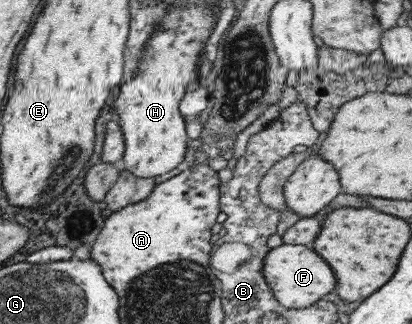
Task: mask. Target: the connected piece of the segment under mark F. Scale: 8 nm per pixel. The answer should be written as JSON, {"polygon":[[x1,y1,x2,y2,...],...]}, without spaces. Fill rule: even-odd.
{"polygon":[[282,243,267,252,261,274,281,306,306,308,319,299,325,299,327,293,333,291,335,287,333,271,313,249,307,249,303,245]]}

